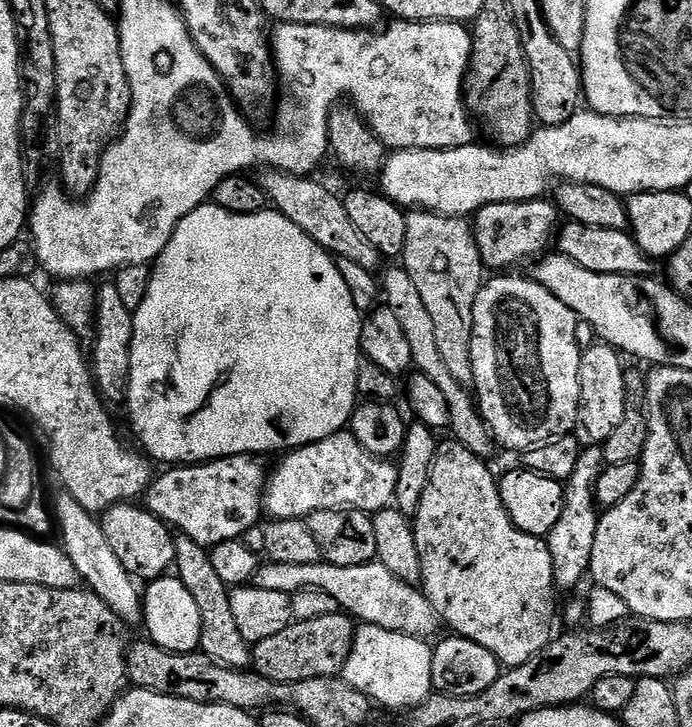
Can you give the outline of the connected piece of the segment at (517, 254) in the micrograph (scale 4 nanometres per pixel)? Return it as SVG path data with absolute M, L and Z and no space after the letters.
M551 199L523 200L520 204L487 204L474 213L472 237L476 240L480 261L488 270L508 270L511 264L520 264L523 260L535 261L549 251L548 243L553 243L557 231L556 216L558 209Z

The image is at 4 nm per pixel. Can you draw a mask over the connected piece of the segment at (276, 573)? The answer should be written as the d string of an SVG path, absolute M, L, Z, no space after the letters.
M264 562L256 571L254 584L262 590L278 590L289 594L302 590L322 590L322 594L330 594L340 609L360 624L382 626L382 630L398 634L432 638L442 628L440 616L432 609L423 591L417 585L394 578L394 574L390 574L390 570L378 562L362 566L334 566L327 562L310 566L286 566Z

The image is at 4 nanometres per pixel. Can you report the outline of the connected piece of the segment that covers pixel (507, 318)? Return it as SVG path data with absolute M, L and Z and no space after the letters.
M493 275L474 302L472 374L479 410L493 437L503 447L527 450L575 429L582 344L576 341L576 315L550 290L531 278L508 275Z

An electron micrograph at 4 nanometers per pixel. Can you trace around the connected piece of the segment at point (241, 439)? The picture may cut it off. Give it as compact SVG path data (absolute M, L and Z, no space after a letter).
M214 202L201 204L186 214L182 222L178 222L170 242L155 260L148 278L146 298L142 306L135 309L132 318L126 409L132 419L132 428L145 448L143 451L153 461L165 460L165 465L183 466L221 460L224 456L250 456L260 452L284 454L289 450L305 448L307 444L316 444L322 438L330 438L335 432L345 431L358 407L362 367L361 323L362 313L355 308L350 290L339 273L337 261L281 212L265 210L254 214L234 214L219 208Z

